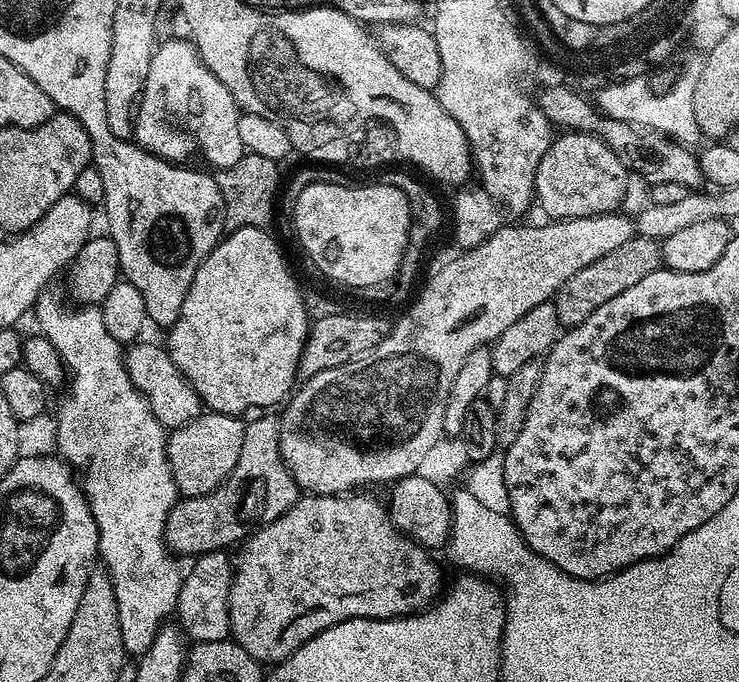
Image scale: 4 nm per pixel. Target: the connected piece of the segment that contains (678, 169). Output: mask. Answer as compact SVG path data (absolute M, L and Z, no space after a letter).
M572 86L548 88L541 96L538 96L538 103L548 120L557 129L585 132L606 142L606 146L610 146L610 150L618 154L625 168L631 170L635 175L637 172L645 180L645 185L678 182L690 190L696 190L705 183L700 169L699 155L691 147L679 144L677 140L672 140L660 132L653 132L651 128L641 124L631 124L622 122L618 118L605 116L603 112L594 107L593 101L587 95L581 94Z

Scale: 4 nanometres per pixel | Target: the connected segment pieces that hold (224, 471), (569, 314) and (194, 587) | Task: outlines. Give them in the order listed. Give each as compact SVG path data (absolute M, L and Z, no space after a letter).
M211 410L201 411L198 418L186 422L186 426L174 428L168 432L168 461L170 474L174 474L176 491L181 497L205 496L210 494L228 477L230 470L238 466L238 458L242 454L242 438L245 421L240 416L227 416Z
M637 234L625 245L619 246L596 262L583 267L570 278L570 281L563 284L555 297L556 313L561 327L567 330L574 325L580 325L598 306L611 298L616 298L618 294L622 294L622 291L628 290L648 274L656 272L662 263L663 249L659 241Z
M227 551L203 552L195 557L192 564L183 573L180 581L180 593L176 603L175 619L182 629L183 635L192 642L218 642L229 639L230 614L228 599L232 589L234 560Z

